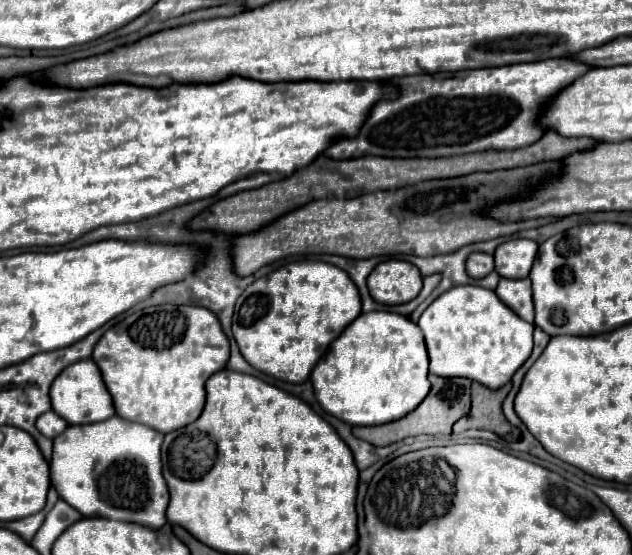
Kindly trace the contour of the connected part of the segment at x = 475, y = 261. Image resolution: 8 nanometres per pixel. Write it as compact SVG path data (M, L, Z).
M471 253L467 257L467 275L481 279L493 271L493 255L489 253Z

